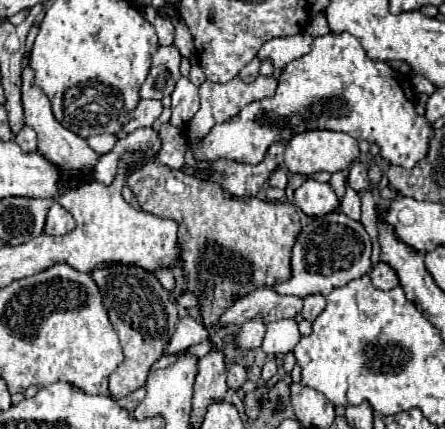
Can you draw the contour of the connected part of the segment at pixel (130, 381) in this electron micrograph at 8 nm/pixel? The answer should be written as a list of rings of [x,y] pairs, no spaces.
[[[110,266],[94,270],[92,278],[100,288],[110,322],[124,350],[124,362],[110,374],[110,394],[114,398],[124,398],[144,386],[150,366],[166,354],[166,344],[178,324],[178,310],[172,294],[162,288],[158,278],[138,266]]]

